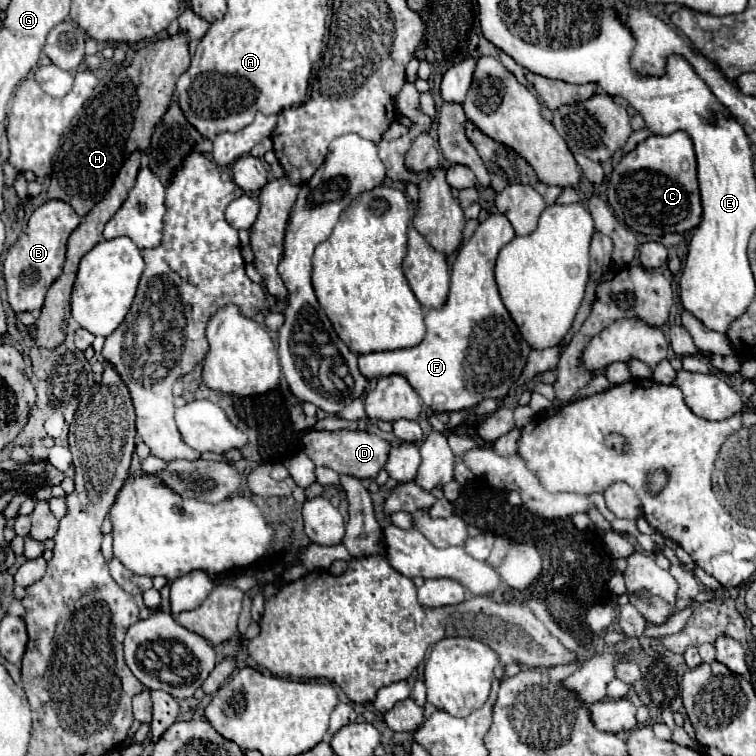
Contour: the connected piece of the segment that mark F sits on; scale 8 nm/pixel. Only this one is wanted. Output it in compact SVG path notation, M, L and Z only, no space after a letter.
M494 213L482 221L472 239L458 249L444 307L426 311L426 337L422 343L410 349L358 355L362 375L368 379L394 373L406 377L424 405L436 413L464 411L486 397L504 397L522 375L532 351L504 307L494 281L496 257L514 237L516 233L504 215Z

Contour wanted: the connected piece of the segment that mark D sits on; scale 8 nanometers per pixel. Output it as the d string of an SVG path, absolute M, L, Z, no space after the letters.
M308 431L302 437L304 453L314 461L314 465L324 465L334 469L340 475L354 475L358 479L376 477L380 469L384 469L390 449L396 447L394 441L388 441L386 437L380 437L378 433L370 431Z

